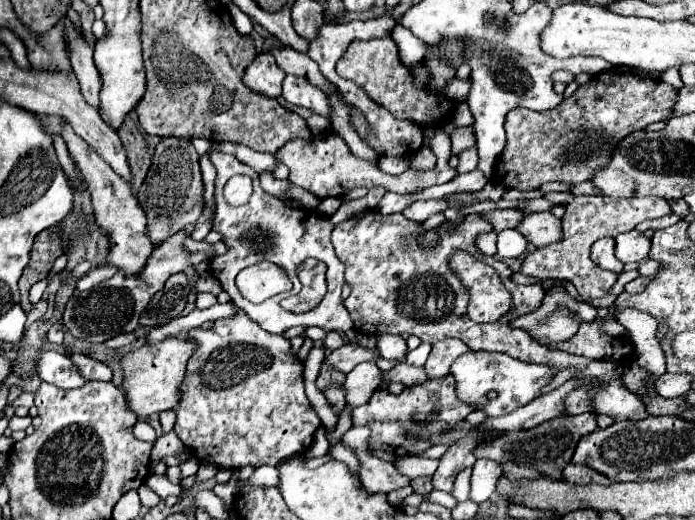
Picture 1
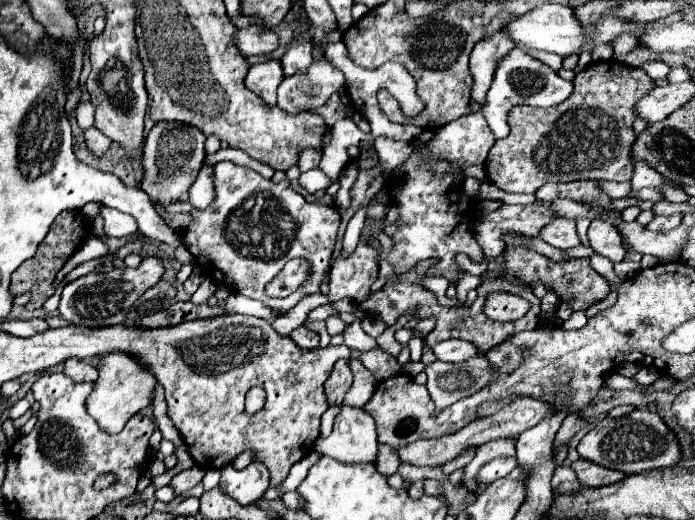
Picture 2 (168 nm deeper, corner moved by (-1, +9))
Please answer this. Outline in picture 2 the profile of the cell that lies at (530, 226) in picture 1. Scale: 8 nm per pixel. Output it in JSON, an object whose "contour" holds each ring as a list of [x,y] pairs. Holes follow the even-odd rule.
{"contour":[[[556,217],[548,225],[544,225],[540,229],[540,239],[544,239],[546,243],[550,243],[552,247],[558,247],[558,249],[568,249],[568,247],[580,245],[580,237],[576,233],[576,223],[572,219],[564,219],[564,217]]]}

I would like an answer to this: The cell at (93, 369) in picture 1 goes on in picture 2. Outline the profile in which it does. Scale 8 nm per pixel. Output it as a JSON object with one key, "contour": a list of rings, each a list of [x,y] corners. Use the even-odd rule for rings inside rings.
{"contour":[[[66,359],[64,373],[72,377],[74,381],[96,381],[98,379],[98,367],[92,363],[86,363],[82,359]]]}

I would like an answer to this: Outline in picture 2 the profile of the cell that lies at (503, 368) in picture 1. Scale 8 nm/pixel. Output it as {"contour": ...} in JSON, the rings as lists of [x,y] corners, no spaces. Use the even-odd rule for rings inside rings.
{"contour":[[[462,339],[440,341],[438,345],[432,347],[432,351],[436,353],[436,357],[440,361],[448,361],[448,363],[460,363],[460,361],[468,361],[472,357],[482,355],[476,345],[472,345],[468,341],[462,341]]]}

